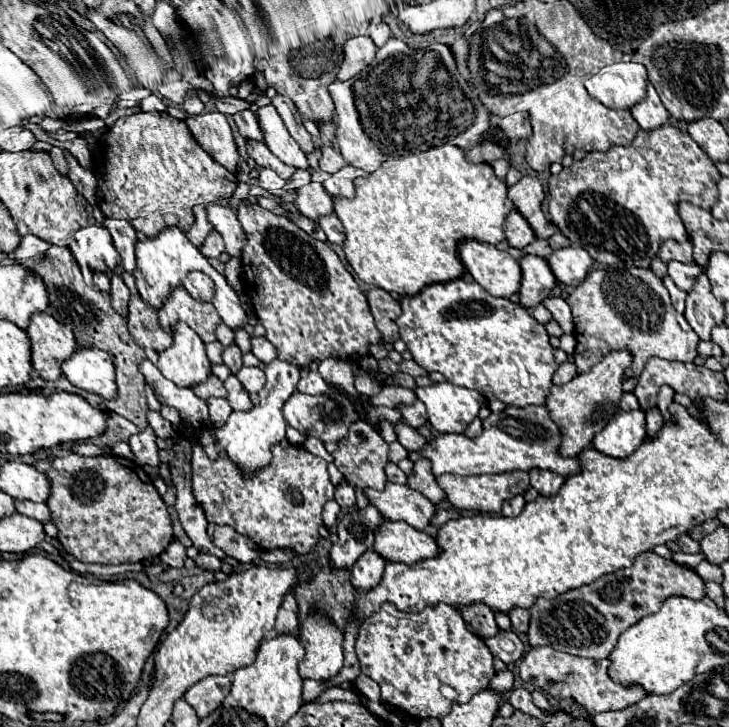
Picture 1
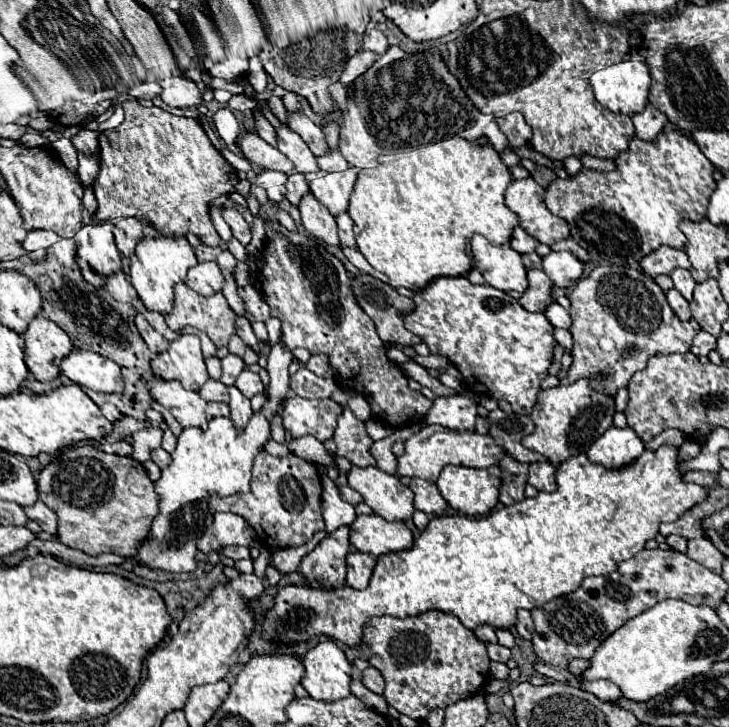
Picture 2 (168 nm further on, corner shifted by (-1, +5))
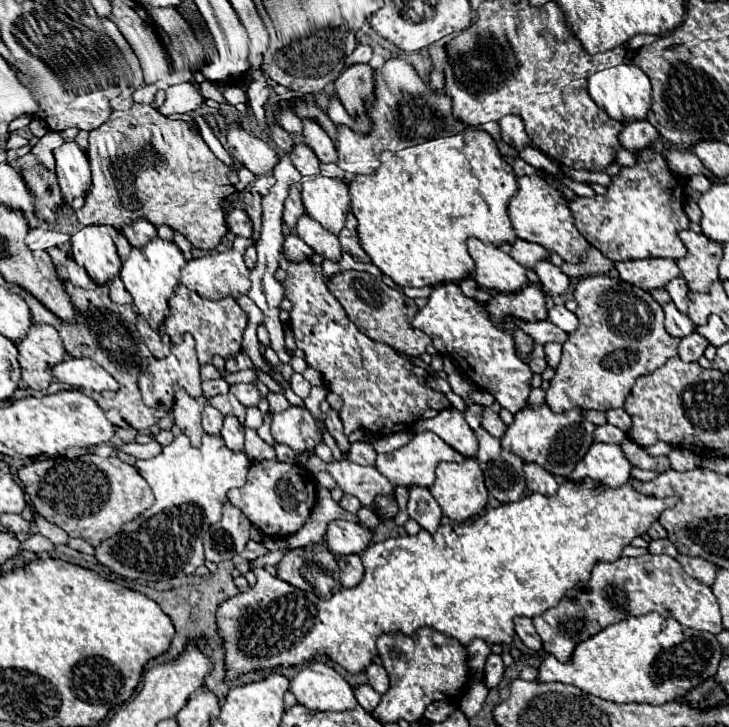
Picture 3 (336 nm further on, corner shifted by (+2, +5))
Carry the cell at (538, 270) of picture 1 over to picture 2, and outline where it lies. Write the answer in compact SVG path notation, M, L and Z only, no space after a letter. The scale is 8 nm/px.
M543 270L529 272L529 288L519 298L519 304L529 312L545 312L551 304L551 282Z

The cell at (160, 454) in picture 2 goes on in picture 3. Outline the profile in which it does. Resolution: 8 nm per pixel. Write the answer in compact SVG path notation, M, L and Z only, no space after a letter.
M152 440L152 442L148 442L148 444L136 444L136 442L122 444L122 446L116 446L116 450L126 452L126 454L130 454L130 456L134 456L134 458L148 460L148 458L158 456L158 454L162 452L162 446L160 446L156 440Z

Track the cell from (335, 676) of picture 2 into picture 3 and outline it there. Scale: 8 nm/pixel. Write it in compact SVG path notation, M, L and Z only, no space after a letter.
M308 662L292 680L290 690L296 694L298 702L310 710L350 710L358 702L350 684L326 662Z

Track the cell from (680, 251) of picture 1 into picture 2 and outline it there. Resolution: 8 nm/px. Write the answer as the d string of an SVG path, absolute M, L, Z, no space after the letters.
M659 246L655 252L647 254L639 264L641 264L641 270L651 278L659 274L671 274L675 268L689 268L687 254L671 246Z

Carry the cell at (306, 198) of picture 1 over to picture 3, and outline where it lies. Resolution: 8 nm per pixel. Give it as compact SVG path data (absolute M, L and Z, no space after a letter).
M306 212L296 224L296 232L316 254L322 254L324 258L334 262L340 260L342 250L338 238L332 232L328 232L320 222L314 222L314 218L310 218Z

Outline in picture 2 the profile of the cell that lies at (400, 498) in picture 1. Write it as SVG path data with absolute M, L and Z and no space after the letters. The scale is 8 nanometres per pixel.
M351 466L347 484L357 490L365 504L385 520L409 520L413 514L413 492L401 484L397 476L381 472L373 466Z

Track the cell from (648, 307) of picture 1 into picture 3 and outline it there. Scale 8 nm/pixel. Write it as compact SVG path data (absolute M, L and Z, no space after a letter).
M586 276L576 284L574 300L578 302L574 314L578 316L580 326L568 334L568 340L562 346L562 360L556 368L554 378L550 380L550 388L546 390L546 404L554 412L566 412L578 406L586 410L620 408L638 376L654 372L668 358L678 354L680 338L666 334L662 306L650 296L650 292L638 286L630 286L610 276Z

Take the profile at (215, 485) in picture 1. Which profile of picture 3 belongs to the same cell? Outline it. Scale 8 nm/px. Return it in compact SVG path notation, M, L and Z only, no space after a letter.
M262 460L262 462L252 462L252 468L248 470L246 486L230 490L228 502L232 506L238 506L246 518L260 528L260 532L266 538L272 540L282 540L292 536L302 528L306 518L310 516L310 506L314 506L316 500L316 482L312 476L310 484L310 474L306 472L304 466L292 462L278 462L278 460Z

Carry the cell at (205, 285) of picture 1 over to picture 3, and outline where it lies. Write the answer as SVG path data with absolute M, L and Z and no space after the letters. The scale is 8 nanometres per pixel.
M236 238L234 246L226 252L214 252L202 258L192 258L184 268L182 268L182 278L180 282L184 286L188 286L190 290L198 292L202 298L210 298L210 300L218 300L224 296L232 296L238 298L242 294L248 294L250 290L250 278L248 278L248 268L244 264L242 254L246 252L246 248L250 248L254 242L252 238Z

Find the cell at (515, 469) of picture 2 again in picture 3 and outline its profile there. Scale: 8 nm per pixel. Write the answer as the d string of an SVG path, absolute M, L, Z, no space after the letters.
M484 428L476 430L478 438L478 462L486 478L488 492L500 502L516 502L524 494L524 462L514 452L502 450L500 440L490 436Z

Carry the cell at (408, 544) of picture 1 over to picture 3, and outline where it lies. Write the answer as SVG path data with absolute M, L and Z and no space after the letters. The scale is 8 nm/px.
M334 520L326 532L332 554L362 554L372 542L372 530L360 522Z

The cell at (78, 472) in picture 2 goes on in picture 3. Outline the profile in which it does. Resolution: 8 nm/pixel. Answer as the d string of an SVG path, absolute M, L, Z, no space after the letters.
M86 452L78 458L46 458L26 464L18 478L32 500L32 506L52 524L66 530L70 538L84 538L92 546L112 538L126 522L132 522L154 504L148 482L138 470L118 456L102 458Z

